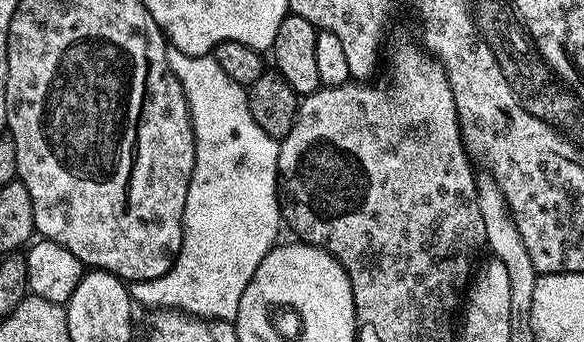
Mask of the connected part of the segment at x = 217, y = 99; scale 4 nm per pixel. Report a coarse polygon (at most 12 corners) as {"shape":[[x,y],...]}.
{"shape":[[169,47],[196,162],[137,306],[235,322],[277,244],[280,141],[211,55]]}

